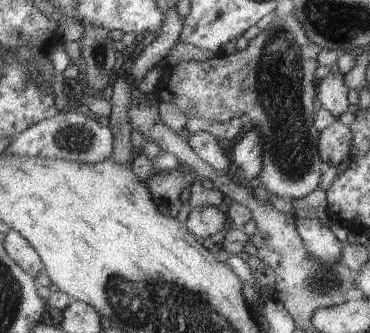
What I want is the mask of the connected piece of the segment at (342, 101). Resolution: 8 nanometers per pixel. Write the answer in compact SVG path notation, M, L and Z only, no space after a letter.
M330 72L318 82L318 105L337 115L352 110L348 102L348 92L350 92L348 88L344 75Z

